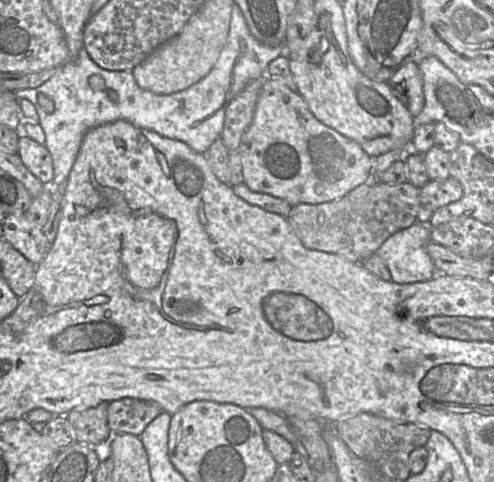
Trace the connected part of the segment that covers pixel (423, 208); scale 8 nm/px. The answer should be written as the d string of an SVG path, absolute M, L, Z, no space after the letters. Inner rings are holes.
M454 177L446 179L430 179L419 188L419 211L417 221L429 221L433 213L440 207L460 200L463 187Z

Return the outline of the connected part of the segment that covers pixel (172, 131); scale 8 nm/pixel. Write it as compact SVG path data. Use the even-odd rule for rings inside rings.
M234 3L227 41L216 63L205 77L185 90L169 95L159 95L144 90L138 86L131 71L103 69L82 48L75 58L60 66L56 73L39 87L16 90L13 93L18 99L26 99L35 106L38 114L38 124L42 127L46 137L44 146L52 156L54 177L51 185L63 187L75 162L84 135L95 127L118 120L125 120L135 127L148 129L163 137L182 141L195 152L205 154L213 142L220 139L227 103L237 96L252 80L264 80L267 77L269 63L280 56L286 57L285 46L272 47L258 41L250 32L241 9ZM93 75L100 76L103 79L103 89L96 90L91 87L89 78ZM38 94L43 94L53 101L54 111L52 113L45 112L40 106Z

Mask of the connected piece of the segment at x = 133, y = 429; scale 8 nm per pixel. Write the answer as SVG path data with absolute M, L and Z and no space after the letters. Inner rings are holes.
M123 398L108 403L107 421L112 435L140 436L147 425L163 413L155 401Z

